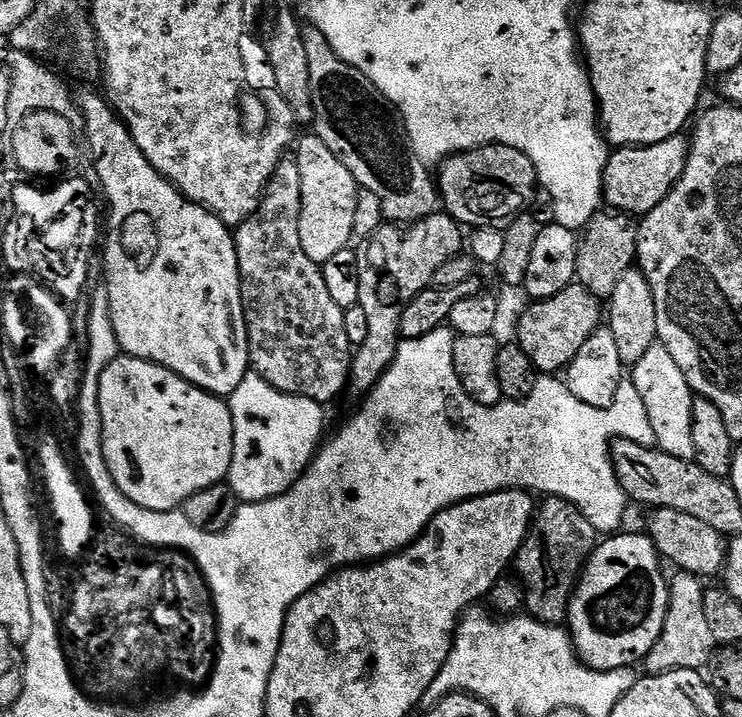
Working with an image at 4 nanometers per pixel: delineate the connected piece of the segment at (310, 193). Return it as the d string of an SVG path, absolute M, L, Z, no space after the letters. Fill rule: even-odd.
M302 136L294 144L298 174L302 174L302 214L298 234L302 234L302 250L306 250L306 258L322 266L333 254L338 254L338 250L353 243L354 202L358 185L354 174L350 174L350 170L338 162L338 157L320 136Z

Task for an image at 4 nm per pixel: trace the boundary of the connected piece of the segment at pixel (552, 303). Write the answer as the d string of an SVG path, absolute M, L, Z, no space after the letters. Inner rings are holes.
M579 282L568 284L566 290L562 290L545 300L529 303L529 305L516 324L514 340L522 350L526 350L526 356L534 362L534 366L538 370L567 369L569 362L578 354L578 350L582 350L586 338L590 338L590 334L594 334L594 330L601 327L602 324L601 297L590 294L590 290L586 290Z

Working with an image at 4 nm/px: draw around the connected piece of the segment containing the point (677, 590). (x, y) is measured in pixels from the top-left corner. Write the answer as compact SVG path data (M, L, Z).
M677 571L675 575L676 577L673 575L670 580L672 594L662 634L658 642L654 642L646 661L647 671L652 674L707 669L718 647L714 634L710 634L710 625L706 618L705 581L689 572Z

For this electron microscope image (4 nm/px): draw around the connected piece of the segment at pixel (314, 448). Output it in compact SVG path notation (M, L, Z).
M249 371L248 376L238 382L238 390L234 390L227 397L227 402L234 424L234 452L226 481L228 487L236 495L237 501L245 504L273 500L276 496L281 496L304 475L313 456L321 447L320 435L324 432L325 409L310 398L286 394L270 386L270 382L263 380L254 371Z

